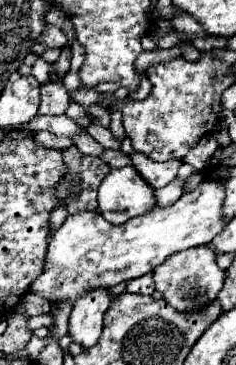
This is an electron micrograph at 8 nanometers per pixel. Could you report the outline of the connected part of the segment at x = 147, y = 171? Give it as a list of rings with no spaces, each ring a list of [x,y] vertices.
[[[131,153],[131,159],[133,159],[133,167],[141,173],[141,177],[153,189],[159,189],[159,187],[165,187],[167,183],[171,183],[171,179],[177,177],[177,169],[183,165],[183,161],[179,161],[179,159],[169,159],[169,161],[159,163],[159,161],[153,161],[139,153]]]

